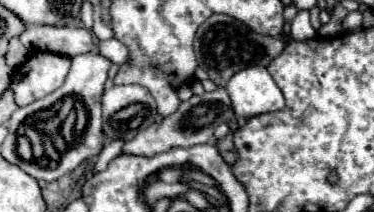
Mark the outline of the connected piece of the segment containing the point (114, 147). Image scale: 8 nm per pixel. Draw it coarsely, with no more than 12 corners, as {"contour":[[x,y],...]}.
{"contour":[[111,141],[99,153],[93,173],[103,171],[121,153],[123,141]]}

